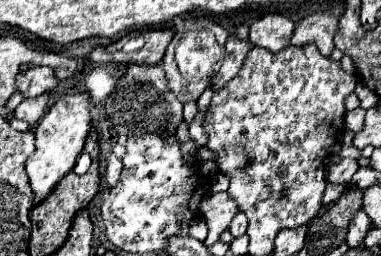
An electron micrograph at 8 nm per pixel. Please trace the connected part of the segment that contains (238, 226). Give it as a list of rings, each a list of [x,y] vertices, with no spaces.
[[[237,212],[237,214],[233,216],[233,220],[231,220],[229,232],[231,232],[233,236],[241,236],[241,234],[245,234],[245,230],[247,230],[247,216],[245,216],[243,212]]]

